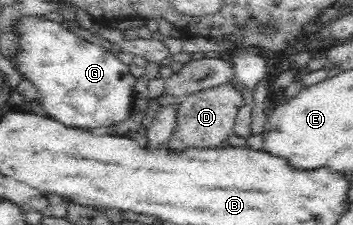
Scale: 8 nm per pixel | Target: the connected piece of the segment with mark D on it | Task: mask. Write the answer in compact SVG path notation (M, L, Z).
M231 83L201 89L184 96L178 101L176 128L171 134L168 147L175 151L183 151L187 147L221 147L227 145L227 138L234 134L233 126L239 108L243 105L243 97L239 87Z

